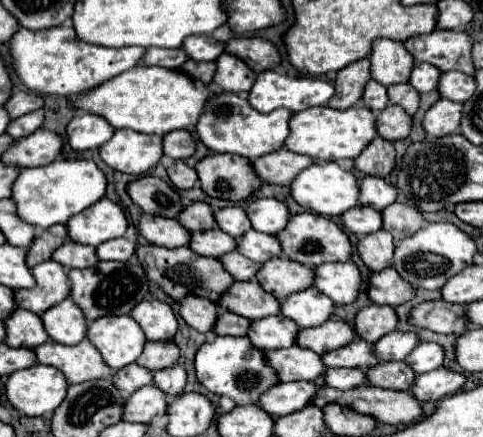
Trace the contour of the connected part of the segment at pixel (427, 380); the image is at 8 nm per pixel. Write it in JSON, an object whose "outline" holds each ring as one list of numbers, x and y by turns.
{"outline":[[436,368,432,372,420,374,416,378,416,384,412,386,412,392,422,402,436,402,440,398,446,398,446,394,456,394,462,390,466,382,466,376,460,372,452,372,448,368]]}

